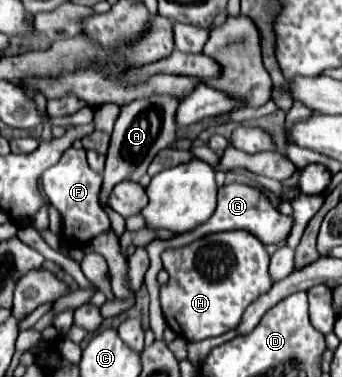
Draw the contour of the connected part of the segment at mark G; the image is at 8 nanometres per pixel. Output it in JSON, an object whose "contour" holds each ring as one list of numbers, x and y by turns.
{"contour":[[231,183,231,185,223,185,219,189,219,195,217,195,217,209,215,213,211,215,209,221,205,221,203,225,195,227,193,231,187,231,183,235,175,235,171,239,153,239,149,245,145,245,147,253,149,253,149,259,151,259,151,265,147,269,147,275,145,275,145,285,149,289,149,295,151,299,159,297,159,285,157,285,157,273,163,269,163,263,161,263,161,253,165,249,179,249,179,247,185,247,209,233,219,233,219,231,231,231,231,229,245,229,245,231,251,231,253,235,257,235,257,239,261,239,263,245,277,245,281,243,289,231,291,231,291,225,293,225,293,217,285,217,281,215,273,203,269,201,269,197,257,189,257,187,249,187,249,185,241,185,241,183]]}

